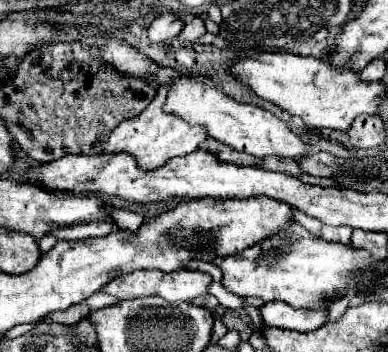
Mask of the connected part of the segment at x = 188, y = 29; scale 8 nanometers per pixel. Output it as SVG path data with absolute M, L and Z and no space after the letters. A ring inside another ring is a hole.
M195 16L191 22L185 24L185 28L183 28L181 34L179 34L179 40L183 40L183 42L193 42L193 40L197 40L197 38L203 36L203 34L205 34L203 20L201 20L199 16Z

